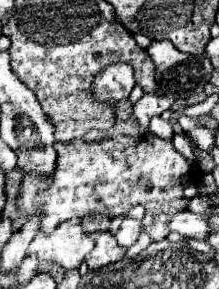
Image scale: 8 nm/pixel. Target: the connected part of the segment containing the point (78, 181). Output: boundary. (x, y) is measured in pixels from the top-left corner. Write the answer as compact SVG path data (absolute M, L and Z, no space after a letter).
M128 63L108 65L102 73L96 75L94 81L94 97L102 101L110 101L116 113L118 129L112 139L102 143L84 143L82 139L72 139L66 143L54 143L58 153L56 169L48 179L42 175L24 175L20 191L16 195L16 209L24 213L26 219L32 215L40 217L40 229L50 233L58 223L64 223L74 217L86 215L108 215L118 217L128 213L136 203L146 207L144 215L144 231L160 241L168 235L168 221L174 213L184 211L188 199L184 199L182 189L188 183L196 183L194 175L198 169L192 167L174 147L172 141L160 139L152 135L148 129L142 129L130 121L132 105L128 103L128 95L134 87L132 67Z

